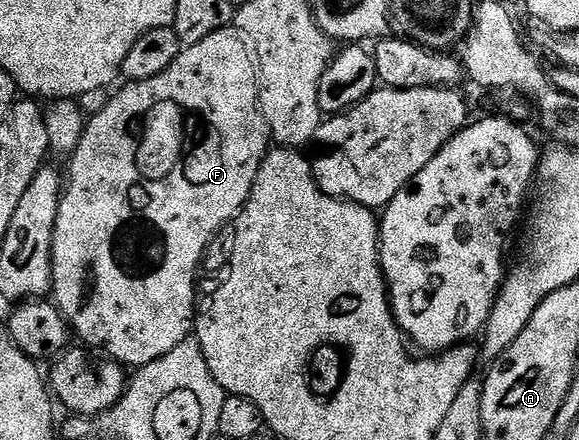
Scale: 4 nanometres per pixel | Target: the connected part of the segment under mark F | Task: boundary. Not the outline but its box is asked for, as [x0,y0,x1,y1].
[52,25,268,368]

